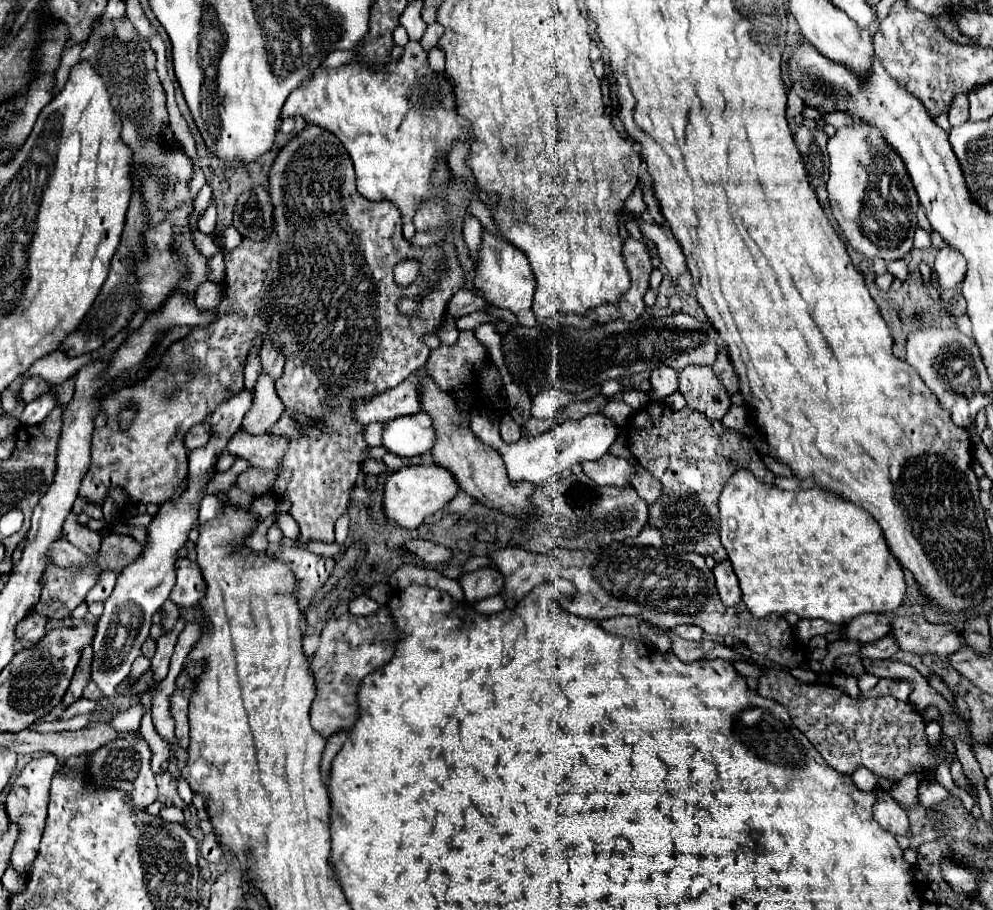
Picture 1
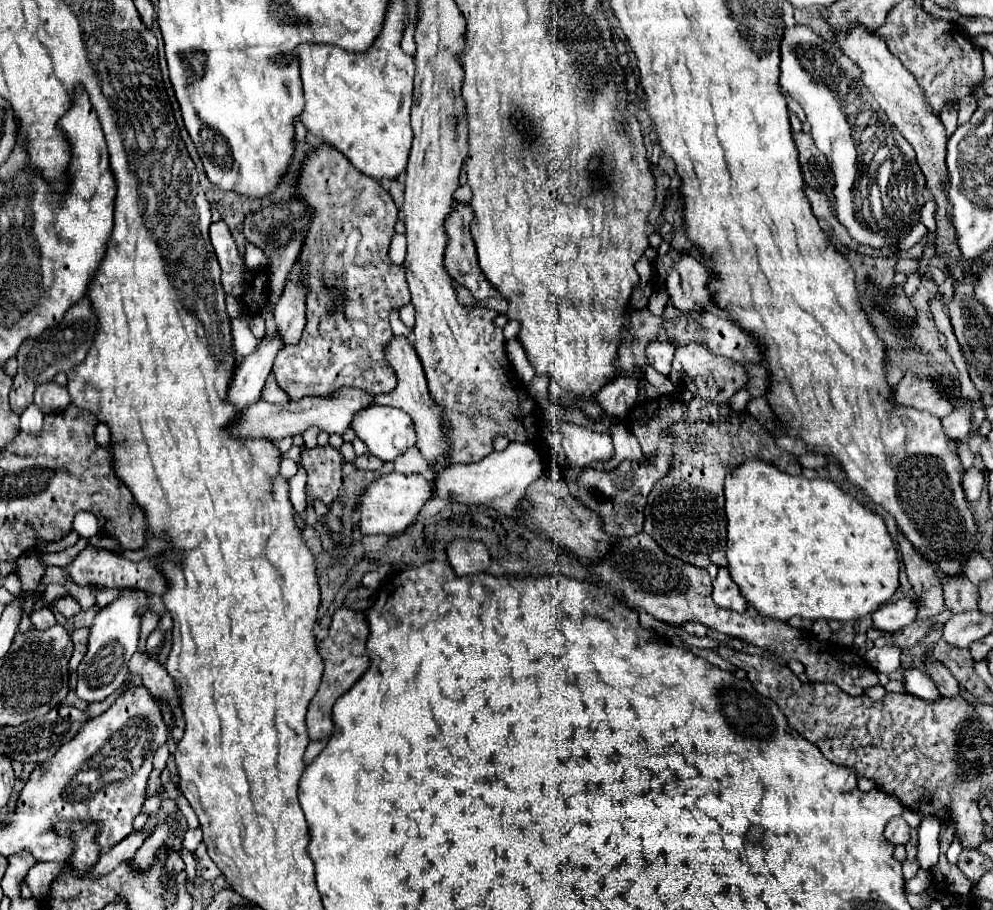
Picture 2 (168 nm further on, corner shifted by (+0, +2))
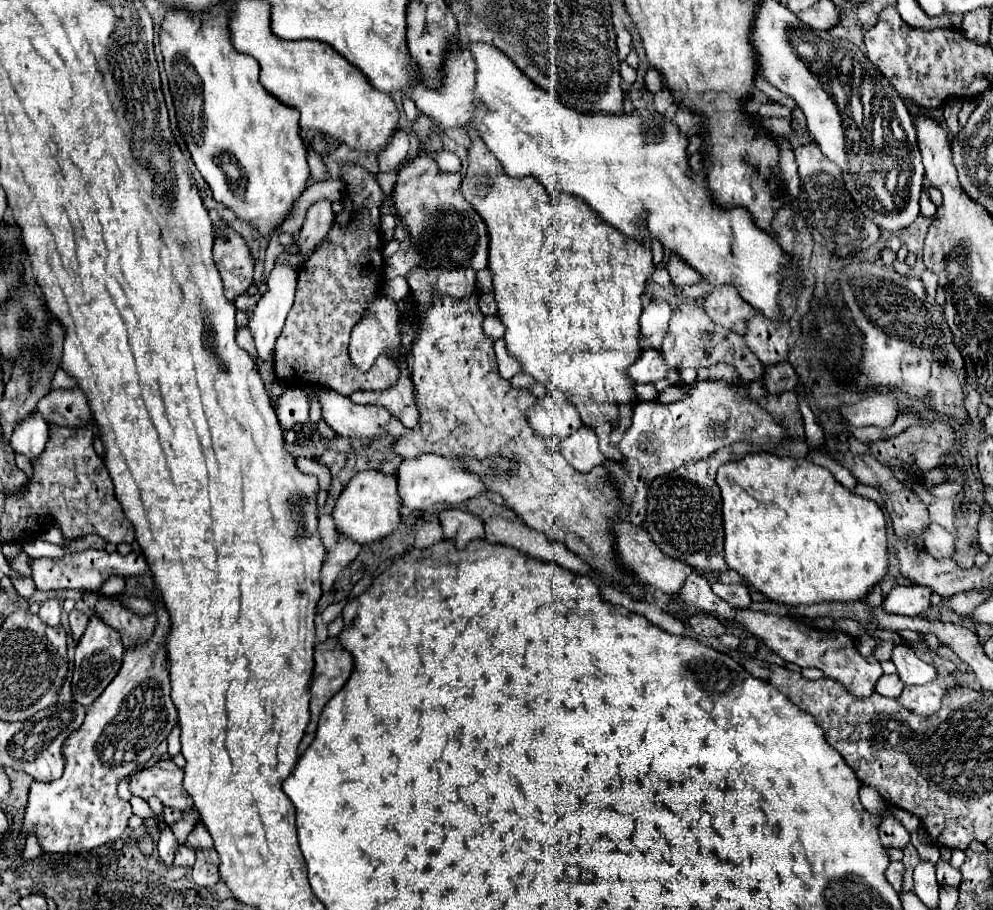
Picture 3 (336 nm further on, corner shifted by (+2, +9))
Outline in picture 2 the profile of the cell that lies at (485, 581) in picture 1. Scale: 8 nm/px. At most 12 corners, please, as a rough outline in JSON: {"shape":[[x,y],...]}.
{"shape":[[454,539],[448,561],[458,575],[488,571],[484,543]]}

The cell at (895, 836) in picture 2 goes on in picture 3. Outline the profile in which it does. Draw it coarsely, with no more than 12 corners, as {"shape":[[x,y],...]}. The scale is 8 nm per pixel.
{"shape":[[890,814],[882,820],[880,840],[886,848],[904,848],[910,832]]}

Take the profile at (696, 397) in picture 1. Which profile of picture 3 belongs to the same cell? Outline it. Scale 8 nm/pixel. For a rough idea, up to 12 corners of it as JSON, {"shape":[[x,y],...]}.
{"shape":[[682,304],[660,350],[670,370],[732,364],[764,374],[744,338]]}

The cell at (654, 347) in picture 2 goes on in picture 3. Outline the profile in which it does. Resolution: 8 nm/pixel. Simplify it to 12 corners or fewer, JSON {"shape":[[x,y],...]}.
{"shape":[[650,302],[640,316],[642,340],[660,350],[672,308]]}

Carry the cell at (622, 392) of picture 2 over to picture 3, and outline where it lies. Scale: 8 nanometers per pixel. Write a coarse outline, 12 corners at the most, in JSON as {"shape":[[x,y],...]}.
{"shape":[[646,348],[628,370],[632,382],[666,378],[668,366]]}

